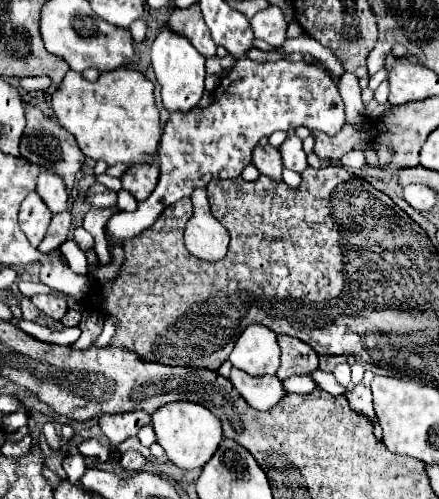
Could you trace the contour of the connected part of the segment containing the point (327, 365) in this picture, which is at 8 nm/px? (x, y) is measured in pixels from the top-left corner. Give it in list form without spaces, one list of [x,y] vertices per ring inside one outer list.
[[[320,355],[319,369],[324,372],[332,372],[335,366],[347,362],[346,355]]]

